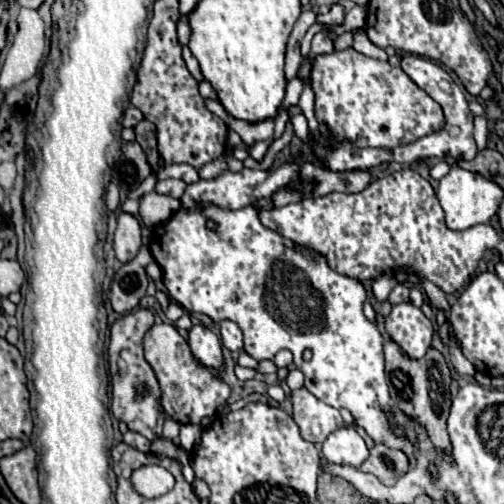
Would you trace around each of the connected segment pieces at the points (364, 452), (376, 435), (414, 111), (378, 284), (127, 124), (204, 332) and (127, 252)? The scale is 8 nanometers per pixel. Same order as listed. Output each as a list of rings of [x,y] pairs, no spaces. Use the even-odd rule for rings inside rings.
[[[344,426],[332,432],[324,444],[322,444],[322,454],[328,462],[336,464],[352,464],[360,466],[368,458],[368,446],[362,440],[362,436],[356,432],[354,426]]]
[[[200,206],[200,208],[194,208],[194,210],[178,210],[166,224],[160,224],[158,228],[152,230],[152,238],[150,238],[150,252],[154,256],[154,260],[160,264],[162,272],[164,272],[164,284],[166,284],[166,290],[170,294],[172,300],[176,300],[178,304],[182,304],[188,312],[202,312],[202,314],[208,314],[212,320],[224,320],[224,318],[232,318],[242,334],[244,334],[244,350],[256,358],[256,360],[272,360],[276,356],[278,350],[286,348],[294,354],[294,364],[304,372],[306,376],[306,388],[316,396],[320,398],[322,402],[334,406],[334,408],[346,408],[350,410],[350,414],[354,416],[356,424],[362,426],[372,438],[374,442],[382,442],[386,446],[392,446],[392,448],[402,448],[408,456],[410,456],[410,466],[416,464],[416,458],[414,458],[414,452],[416,448],[410,444],[410,442],[404,442],[404,438],[396,438],[394,432],[390,430],[390,422],[388,422],[388,416],[386,416],[386,410],[390,408],[390,394],[388,394],[388,384],[386,384],[386,374],[384,374],[384,352],[382,352],[382,344],[384,344],[384,338],[380,338],[380,330],[376,328],[376,324],[372,324],[364,312],[362,312],[362,306],[366,302],[366,290],[364,286],[354,280],[354,278],[348,278],[348,276],[342,276],[342,274],[336,274],[326,262],[322,256],[306,256],[304,252],[298,250],[298,246],[294,246],[290,240],[286,240],[284,236],[276,234],[274,230],[268,230],[266,226],[262,226],[260,218],[258,218],[258,212],[254,206],[246,206],[242,210],[220,210],[218,206]],[[206,220],[214,220],[216,222],[216,228],[210,230],[206,226]],[[304,348],[310,348],[314,352],[312,360],[304,360],[302,358],[302,350]]]
[[[354,48],[334,50],[330,54],[316,56],[312,64],[312,90],[314,90],[314,112],[316,120],[324,124],[334,142],[350,142],[356,148],[396,148],[402,144],[416,142],[422,136],[438,132],[444,128],[444,112],[442,108],[424,92],[420,90],[402,68],[392,68],[388,62],[380,62],[368,58]]]
[[[384,274],[384,276],[376,278],[374,284],[372,284],[374,298],[376,298],[378,302],[384,302],[384,300],[388,298],[388,294],[390,294],[390,290],[392,290],[394,286],[396,286],[396,278],[392,278],[390,274]]]
[[[128,106],[126,112],[124,112],[124,120],[122,120],[122,126],[124,128],[134,128],[144,116],[140,114],[140,110],[136,110],[134,106]]]
[[[194,324],[188,332],[188,344],[192,348],[192,354],[206,366],[216,368],[218,372],[222,370],[224,358],[222,358],[222,344],[218,336],[208,330],[202,324]]]
[[[120,212],[118,214],[118,228],[114,234],[114,252],[120,262],[130,262],[140,248],[140,222],[136,216]]]

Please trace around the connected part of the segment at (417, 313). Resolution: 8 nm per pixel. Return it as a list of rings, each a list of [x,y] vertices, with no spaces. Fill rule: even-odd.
[[[404,302],[392,308],[390,316],[386,318],[386,330],[410,358],[422,358],[434,334],[432,322],[412,302]]]

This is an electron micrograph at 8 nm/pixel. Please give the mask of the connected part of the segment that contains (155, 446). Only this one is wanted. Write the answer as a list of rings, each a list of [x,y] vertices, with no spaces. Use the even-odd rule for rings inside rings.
[[[158,437],[151,443],[150,451],[153,454],[158,454],[158,456],[168,456],[168,458],[178,460],[178,462],[182,464],[184,478],[192,484],[194,474],[192,474],[192,468],[190,468],[190,464],[188,464],[188,452],[184,452],[178,444],[174,444],[174,442],[162,437]]]

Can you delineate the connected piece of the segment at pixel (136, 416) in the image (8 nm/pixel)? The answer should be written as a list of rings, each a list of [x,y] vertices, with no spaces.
[[[138,308],[130,314],[124,314],[122,318],[114,320],[110,328],[110,344],[108,344],[108,354],[114,358],[114,354],[120,356],[122,368],[118,368],[118,382],[112,382],[112,404],[110,410],[116,420],[126,422],[126,426],[134,432],[140,432],[149,441],[153,441],[157,436],[152,432],[162,432],[162,424],[166,418],[164,408],[160,406],[160,386],[154,376],[152,366],[144,358],[142,350],[142,340],[144,334],[154,326],[154,312],[148,308]]]

